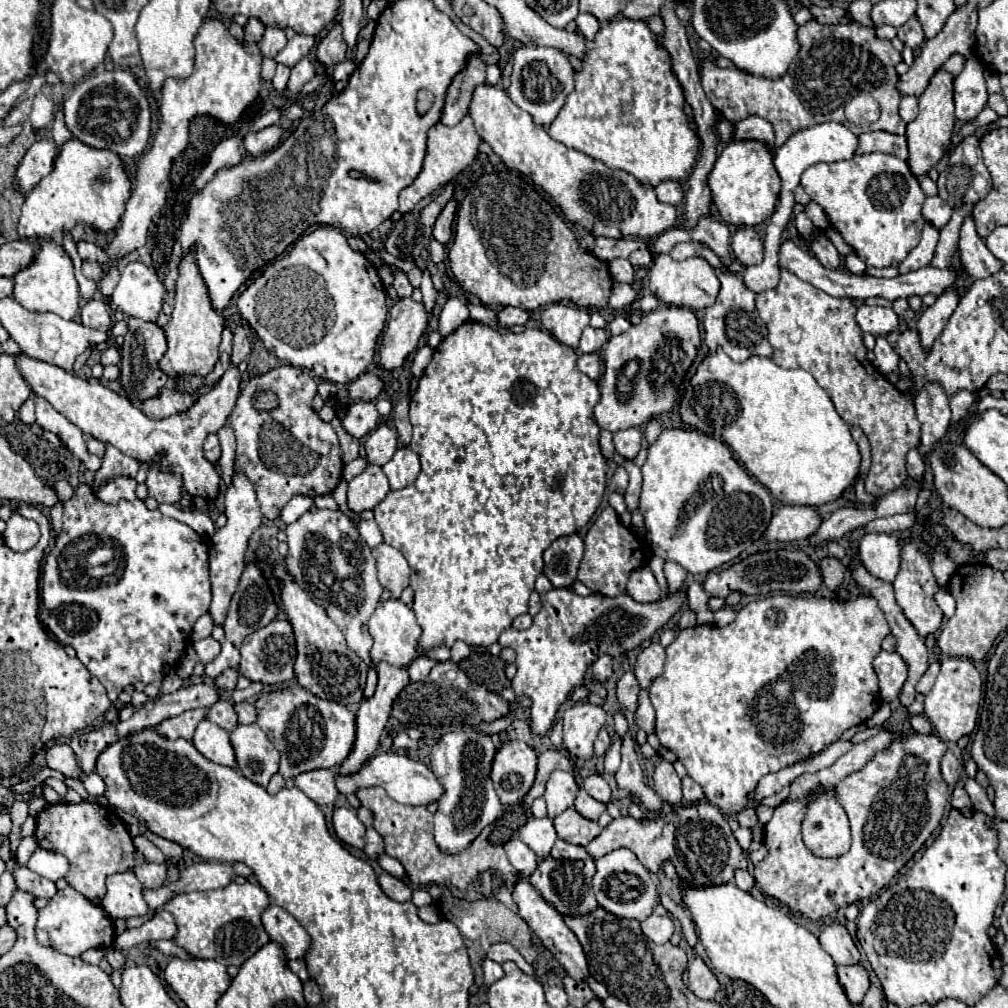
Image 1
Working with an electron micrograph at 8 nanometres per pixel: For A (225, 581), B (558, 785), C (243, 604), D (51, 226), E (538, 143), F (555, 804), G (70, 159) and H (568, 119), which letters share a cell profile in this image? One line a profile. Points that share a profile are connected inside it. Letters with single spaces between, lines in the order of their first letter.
A
B F
C
D G
E
H

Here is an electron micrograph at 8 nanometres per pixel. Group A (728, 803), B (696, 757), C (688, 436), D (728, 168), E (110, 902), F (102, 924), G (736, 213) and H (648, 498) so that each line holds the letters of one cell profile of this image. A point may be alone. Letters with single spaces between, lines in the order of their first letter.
A B
C H
D G
E
F

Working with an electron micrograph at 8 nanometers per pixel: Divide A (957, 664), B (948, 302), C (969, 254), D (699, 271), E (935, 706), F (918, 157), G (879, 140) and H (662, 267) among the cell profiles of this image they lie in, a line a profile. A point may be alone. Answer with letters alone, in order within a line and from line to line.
A E
B
C
D H
F
G

